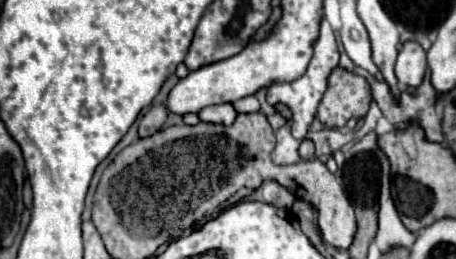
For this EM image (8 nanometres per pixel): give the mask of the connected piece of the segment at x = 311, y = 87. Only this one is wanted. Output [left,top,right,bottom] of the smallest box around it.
[266,19,339,139]

